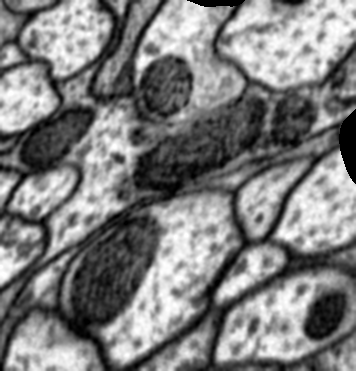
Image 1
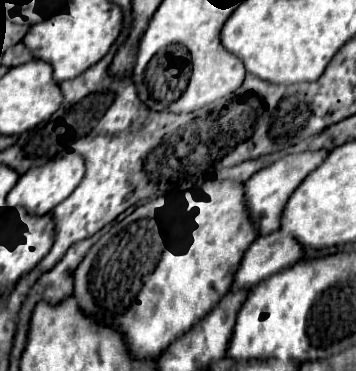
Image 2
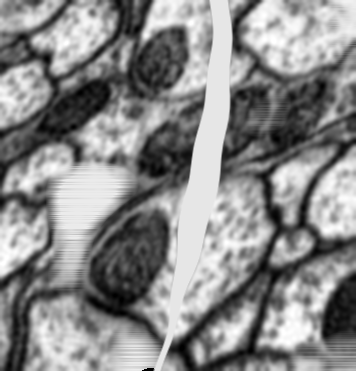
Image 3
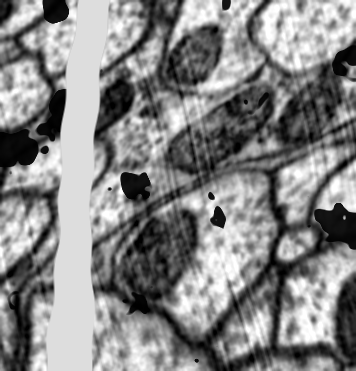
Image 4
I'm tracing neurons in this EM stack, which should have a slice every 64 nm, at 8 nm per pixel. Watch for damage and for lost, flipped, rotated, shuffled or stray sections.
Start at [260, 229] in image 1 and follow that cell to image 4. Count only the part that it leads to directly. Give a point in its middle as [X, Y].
[296, 184]

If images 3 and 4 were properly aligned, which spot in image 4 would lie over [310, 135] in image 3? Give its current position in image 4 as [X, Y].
[322, 137]

